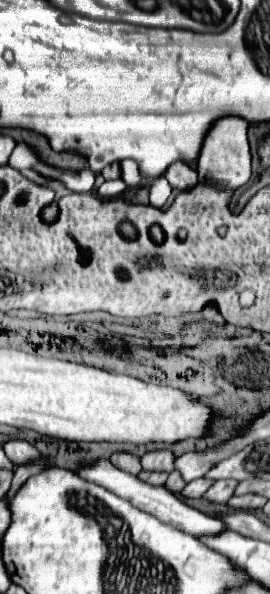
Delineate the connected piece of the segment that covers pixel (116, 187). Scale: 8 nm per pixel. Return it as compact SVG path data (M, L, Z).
M109 180L109 182L105 182L99 190L97 190L97 194L101 196L101 198L113 198L113 196L119 196L119 194L123 194L123 190L125 190L127 186L125 186L125 182L123 180Z

